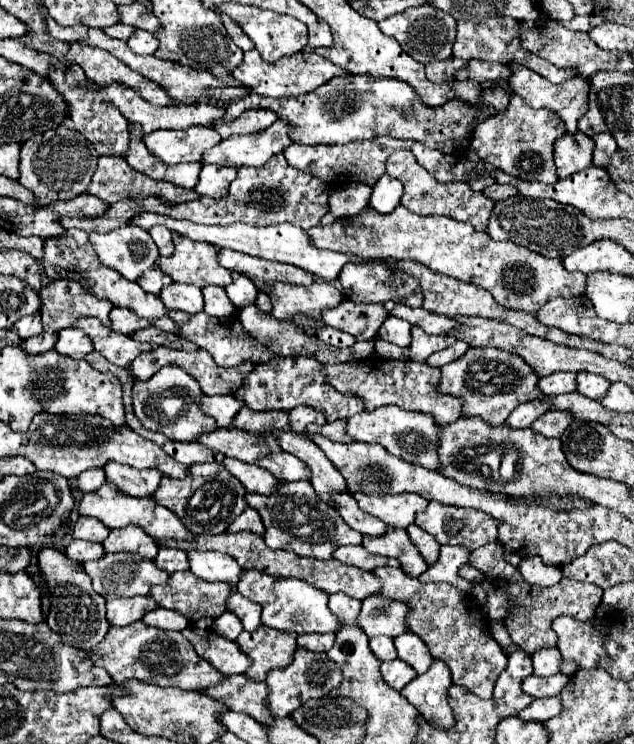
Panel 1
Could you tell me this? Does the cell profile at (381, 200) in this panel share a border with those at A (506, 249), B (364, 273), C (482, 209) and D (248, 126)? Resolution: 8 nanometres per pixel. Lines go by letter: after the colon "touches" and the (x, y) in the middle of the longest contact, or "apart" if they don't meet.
A: touches (382, 213)
B: apart
C: touches (400, 182)
D: apart

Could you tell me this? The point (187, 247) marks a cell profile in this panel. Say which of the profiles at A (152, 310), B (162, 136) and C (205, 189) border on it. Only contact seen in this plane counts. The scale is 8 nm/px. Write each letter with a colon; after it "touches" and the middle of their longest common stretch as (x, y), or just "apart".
A: apart
B: apart
C: apart

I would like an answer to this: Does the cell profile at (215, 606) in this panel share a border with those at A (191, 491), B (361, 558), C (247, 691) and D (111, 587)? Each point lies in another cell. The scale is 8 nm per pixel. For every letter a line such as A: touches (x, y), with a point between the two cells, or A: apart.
A: apart
B: apart
C: apart
D: touches (158, 584)

